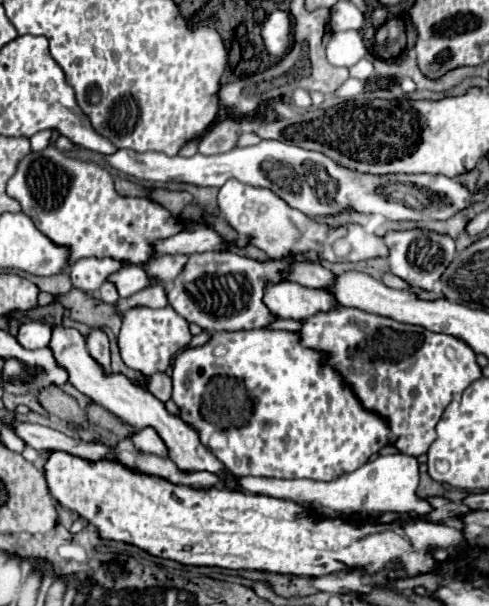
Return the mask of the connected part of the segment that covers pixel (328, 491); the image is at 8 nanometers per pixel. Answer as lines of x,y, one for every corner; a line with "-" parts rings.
378,455
358,467
352,473
344,473
334,481
312,481
312,479
268,479
268,477
234,477
238,489
248,493
262,493
270,497
290,499
298,503
310,503
322,507
326,513
416,513
420,517
434,511
434,507
416,495
420,480
420,464
410,455

